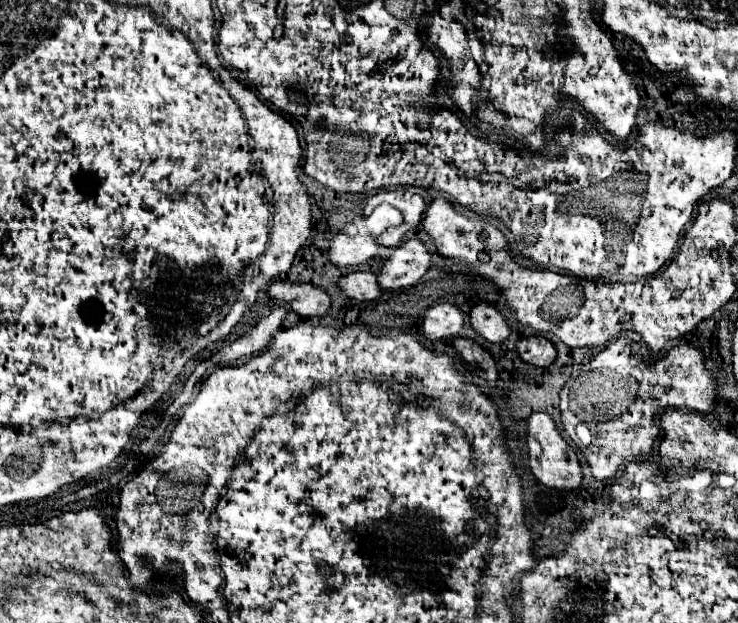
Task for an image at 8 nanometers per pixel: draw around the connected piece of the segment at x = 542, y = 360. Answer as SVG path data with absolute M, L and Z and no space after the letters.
M522 337L516 343L518 355L536 367L548 367L556 359L556 347L546 337Z

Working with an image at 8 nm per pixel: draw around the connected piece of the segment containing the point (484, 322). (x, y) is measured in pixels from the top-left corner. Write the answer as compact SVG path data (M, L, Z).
M480 301L472 309L470 323L488 343L500 343L500 341L504 341L506 337L510 337L514 333L510 323L506 321L506 317L500 315L496 305L492 305L488 301Z

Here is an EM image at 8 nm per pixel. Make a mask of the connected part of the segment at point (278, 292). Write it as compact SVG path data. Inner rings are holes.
M274 281L268 293L272 299L290 305L302 317L324 315L332 305L332 297L322 287L312 283Z

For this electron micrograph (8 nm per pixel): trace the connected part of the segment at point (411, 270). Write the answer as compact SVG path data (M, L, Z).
M418 237L402 241L390 253L386 265L378 273L380 287L384 291L390 291L390 289L416 285L420 277L430 269L430 259L432 259L432 253Z

